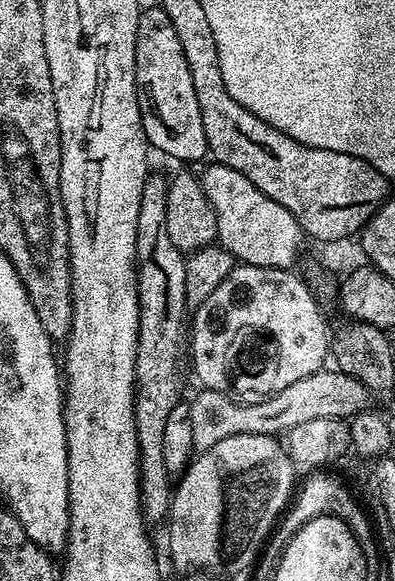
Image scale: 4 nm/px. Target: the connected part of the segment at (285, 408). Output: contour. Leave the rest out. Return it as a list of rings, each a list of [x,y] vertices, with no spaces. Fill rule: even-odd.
[[[324,367],[305,379],[297,379],[297,383],[289,383],[285,391],[277,391],[264,401],[236,401],[225,393],[203,389],[196,395],[195,402],[189,405],[195,447],[199,451],[208,449],[213,447],[213,443],[221,443],[221,439],[229,439],[229,435],[275,437],[290,433],[293,427],[301,423],[350,419],[359,410],[368,408],[367,397],[369,390],[361,382],[331,367]]]

